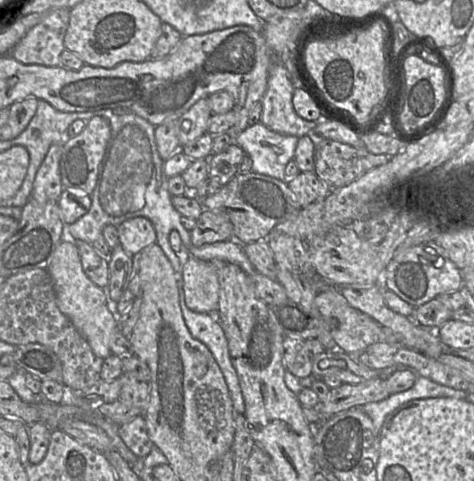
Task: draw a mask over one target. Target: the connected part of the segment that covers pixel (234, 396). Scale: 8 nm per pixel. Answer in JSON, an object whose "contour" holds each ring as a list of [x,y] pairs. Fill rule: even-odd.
{"contour":[[[176,271],[176,280],[186,326],[192,336],[204,343],[214,356],[224,375],[235,411],[238,414],[244,414],[244,398],[239,378],[232,364],[228,341],[218,320],[217,311],[215,314],[209,314],[198,313],[189,309],[184,302],[182,271]]]}

